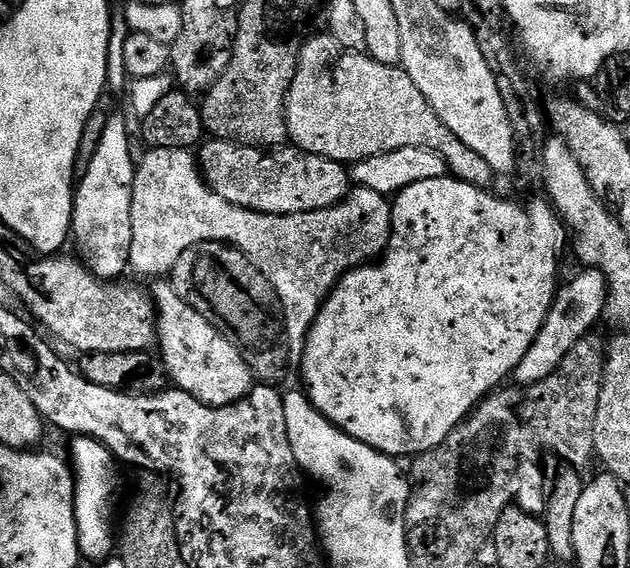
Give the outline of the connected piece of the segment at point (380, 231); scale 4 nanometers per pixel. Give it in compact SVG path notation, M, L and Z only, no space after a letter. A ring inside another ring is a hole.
M154 147L148 149L145 153L145 160L141 164L136 165L136 176L134 177L134 185L132 186L132 240L130 241L130 257L128 258L131 270L133 272L136 270L140 275L160 275L156 277L164 277L174 269L178 257L182 257L182 253L186 253L186 249L190 249L194 245L198 245L199 243L226 243L235 247L237 251L241 251L262 272L266 277L266 281L270 281L270 285L278 293L280 303L284 307L284 328L288 334L288 346L296 353L303 352L304 342L308 339L310 329L314 325L314 321L318 317L322 305L327 301L329 293L335 289L338 280L346 272L353 271L356 267L362 267L379 260L384 252L388 250L388 242L391 236L392 203L389 196L382 193L374 193L374 189L353 186L341 203L333 207L327 207L326 209L307 211L306 213L294 213L293 215L263 215L257 211L247 211L238 205L230 205L230 201L222 201L222 197L218 197L218 193L214 193L208 188L203 175L200 174L197 156L191 150L158 149Z

